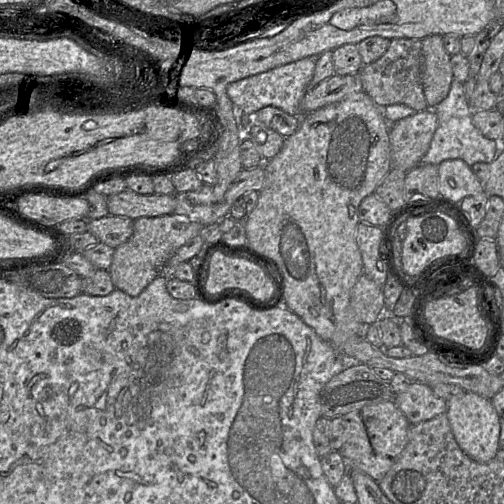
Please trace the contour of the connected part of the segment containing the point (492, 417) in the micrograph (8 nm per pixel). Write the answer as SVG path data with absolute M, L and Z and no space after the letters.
M464 391L447 400L446 414L454 438L461 450L478 463L489 462L500 448L500 416L491 399L479 394Z

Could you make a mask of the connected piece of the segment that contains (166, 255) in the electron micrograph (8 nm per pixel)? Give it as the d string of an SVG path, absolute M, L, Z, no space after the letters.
M174 214L135 219L132 236L115 248L108 269L114 287L132 297L138 296L156 277L162 275L178 249L199 235L203 227L201 223Z

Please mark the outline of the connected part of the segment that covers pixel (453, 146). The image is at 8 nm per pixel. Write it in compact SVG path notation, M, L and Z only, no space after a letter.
M453 79L448 96L437 106L427 110L433 110L436 113L438 126L421 164L439 166L445 160L461 159L472 167L475 163L490 164L494 161L496 143L482 135L473 124L473 110L467 102L463 83Z

